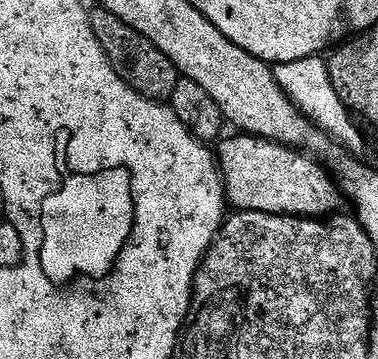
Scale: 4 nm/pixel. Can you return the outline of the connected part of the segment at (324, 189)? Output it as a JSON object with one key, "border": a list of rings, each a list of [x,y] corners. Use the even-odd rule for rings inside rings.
{"border":[[[233,133],[233,138],[224,136],[219,139],[218,161],[220,172],[224,175],[226,202],[237,211],[253,210],[267,214],[292,214],[295,218],[324,218],[341,209],[342,191],[333,175],[313,155],[294,150],[269,138],[256,138],[253,134]]]}

